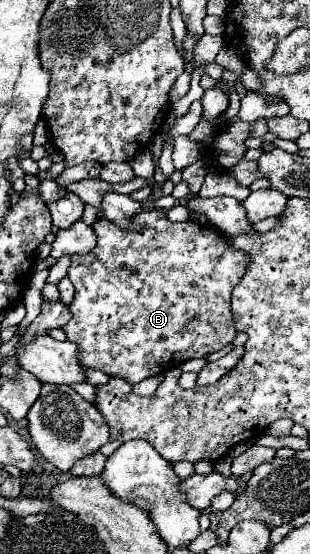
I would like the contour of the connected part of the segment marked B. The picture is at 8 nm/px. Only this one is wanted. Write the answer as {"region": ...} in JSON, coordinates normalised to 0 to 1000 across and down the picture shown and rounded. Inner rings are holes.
{"region":[[[513,377],[448,384],[416,421],[339,395],[313,399],[300,413],[313,442],[281,460],[229,464],[216,500],[242,518],[242,540],[223,551],[235,576],[203,590],[216,612],[248,619],[261,655],[281,666],[319,666],[435,695],[752,619],[765,594],[739,543],[810,464],[752,449],[732,424],[687,413],[674,403],[558,403],[532,392],[532,381]]]}

